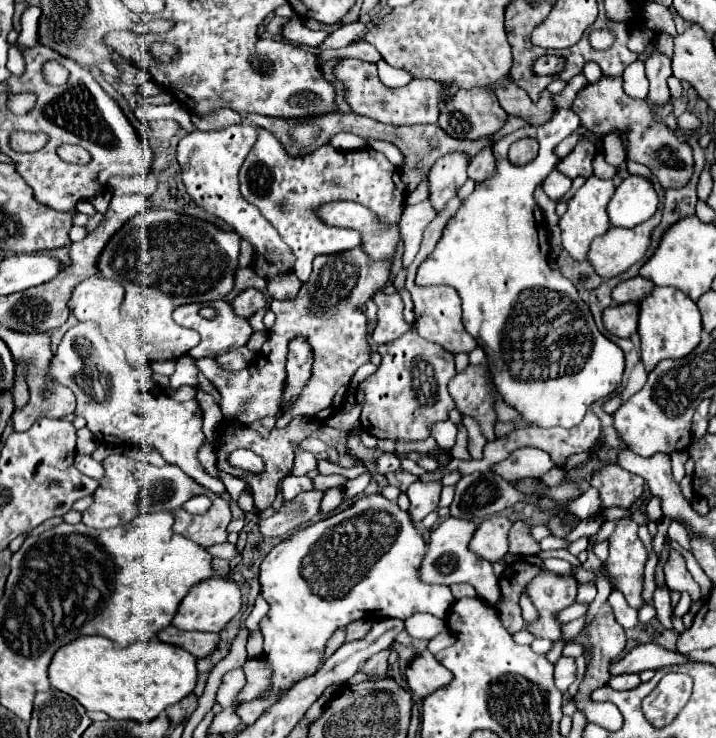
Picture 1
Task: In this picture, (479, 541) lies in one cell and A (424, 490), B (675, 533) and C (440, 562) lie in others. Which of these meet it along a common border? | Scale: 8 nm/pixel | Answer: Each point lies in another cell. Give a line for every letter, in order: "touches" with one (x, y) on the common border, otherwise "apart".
A: apart
B: apart
C: touches (473, 552)

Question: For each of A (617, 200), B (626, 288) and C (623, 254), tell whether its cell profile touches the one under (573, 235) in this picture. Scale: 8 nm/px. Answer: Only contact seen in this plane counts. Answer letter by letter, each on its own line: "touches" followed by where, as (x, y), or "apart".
A: touches (606, 207)
B: apart
C: touches (592, 241)

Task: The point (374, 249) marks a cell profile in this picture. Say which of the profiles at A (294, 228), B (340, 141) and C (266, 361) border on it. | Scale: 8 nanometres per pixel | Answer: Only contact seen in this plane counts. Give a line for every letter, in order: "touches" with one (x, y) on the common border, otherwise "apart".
A: touches (351, 228)
B: apart
C: touches (370, 259)

